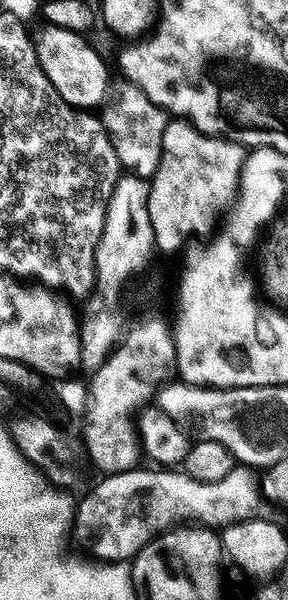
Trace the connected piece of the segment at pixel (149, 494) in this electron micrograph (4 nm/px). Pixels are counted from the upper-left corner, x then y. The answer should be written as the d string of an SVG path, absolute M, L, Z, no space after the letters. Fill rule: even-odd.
M235 465L220 481L211 483L201 483L185 473L177 475L174 469L142 470L107 474L79 503L77 500L72 531L90 543L89 554L95 560L133 560L144 544L182 520L221 529L239 519L251 518L264 500L259 480L254 480L255 472L246 465Z

